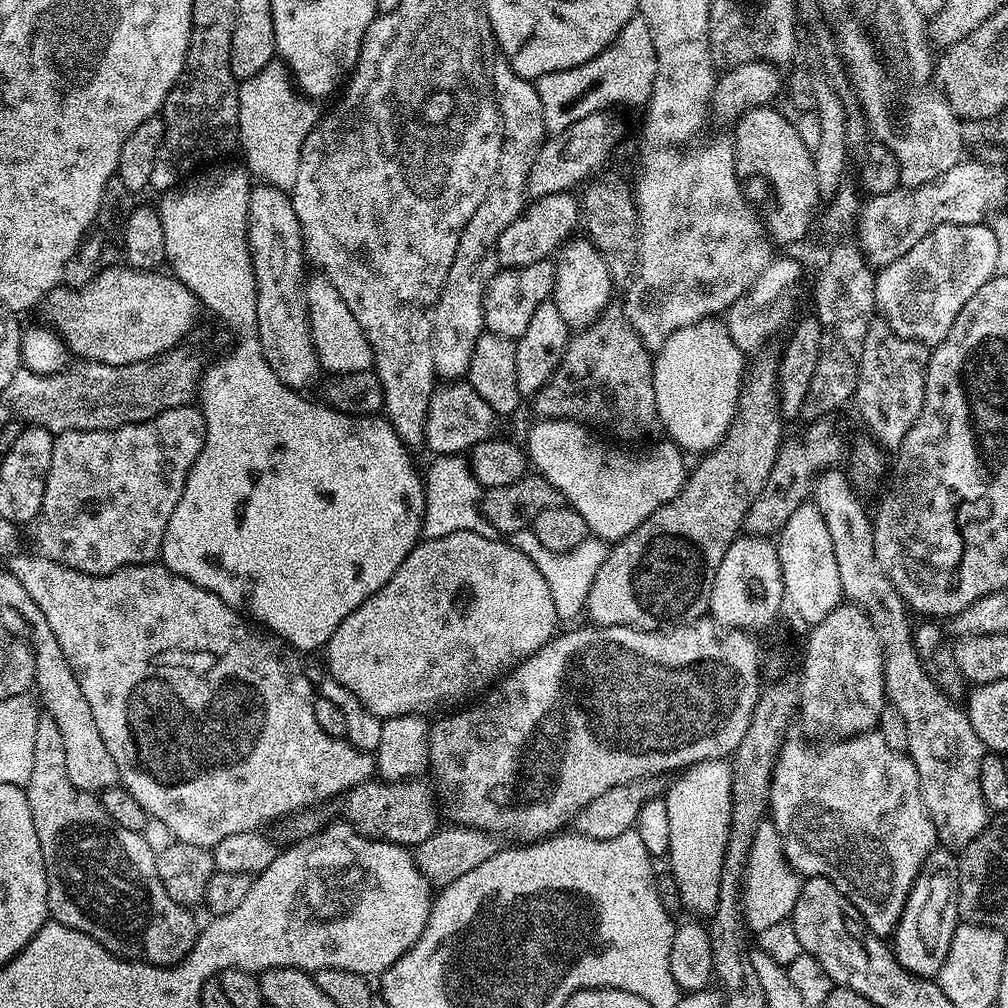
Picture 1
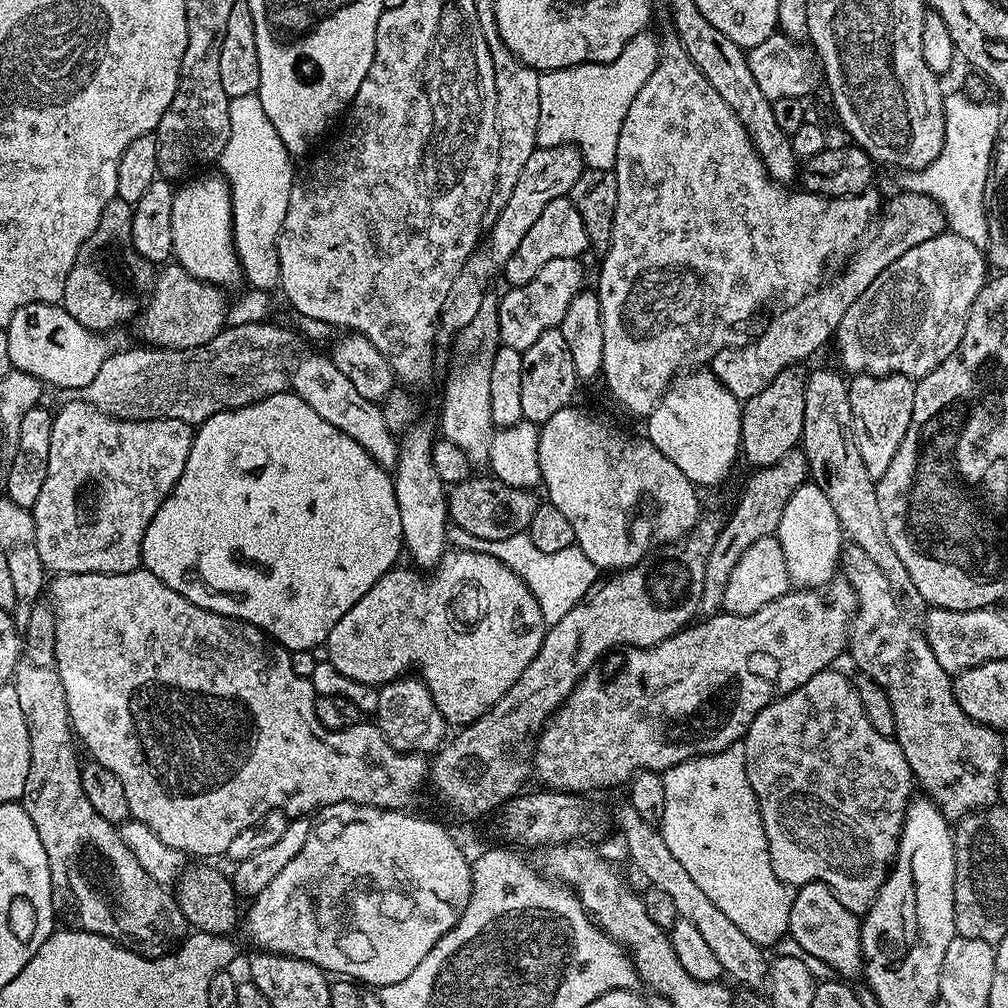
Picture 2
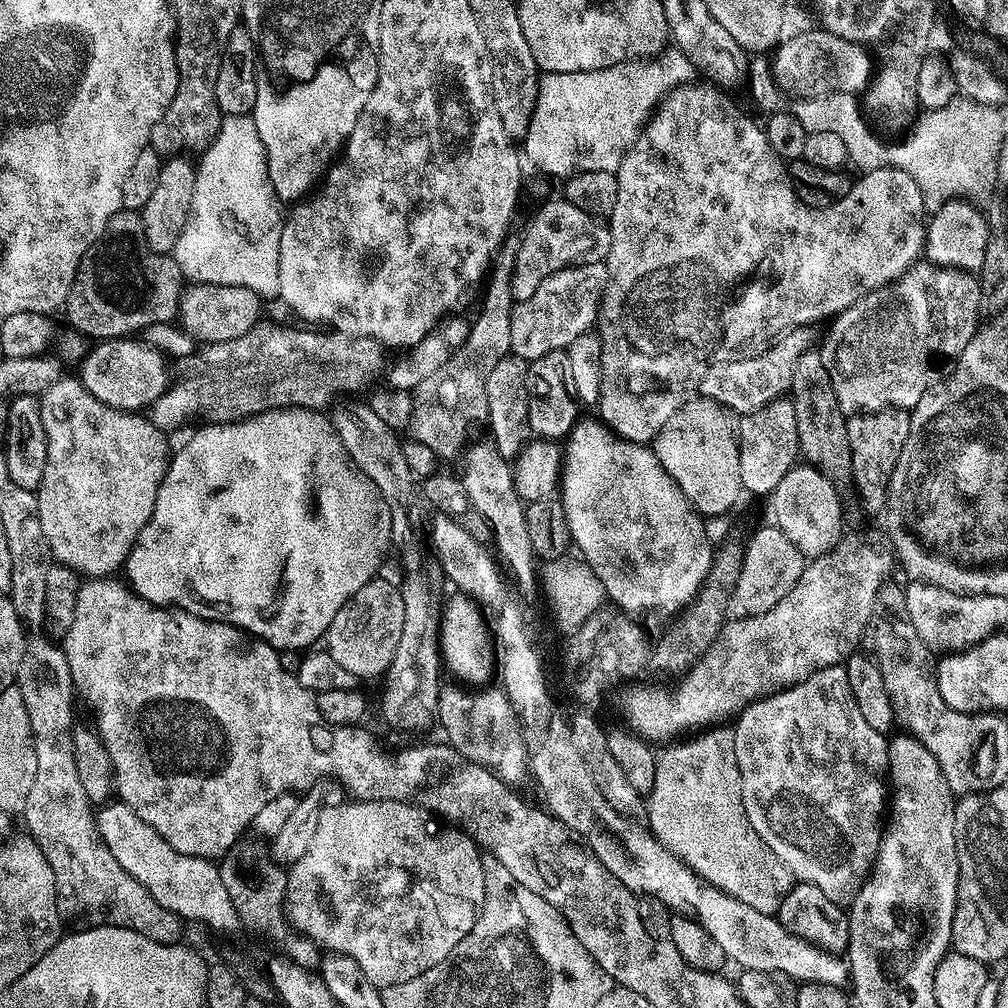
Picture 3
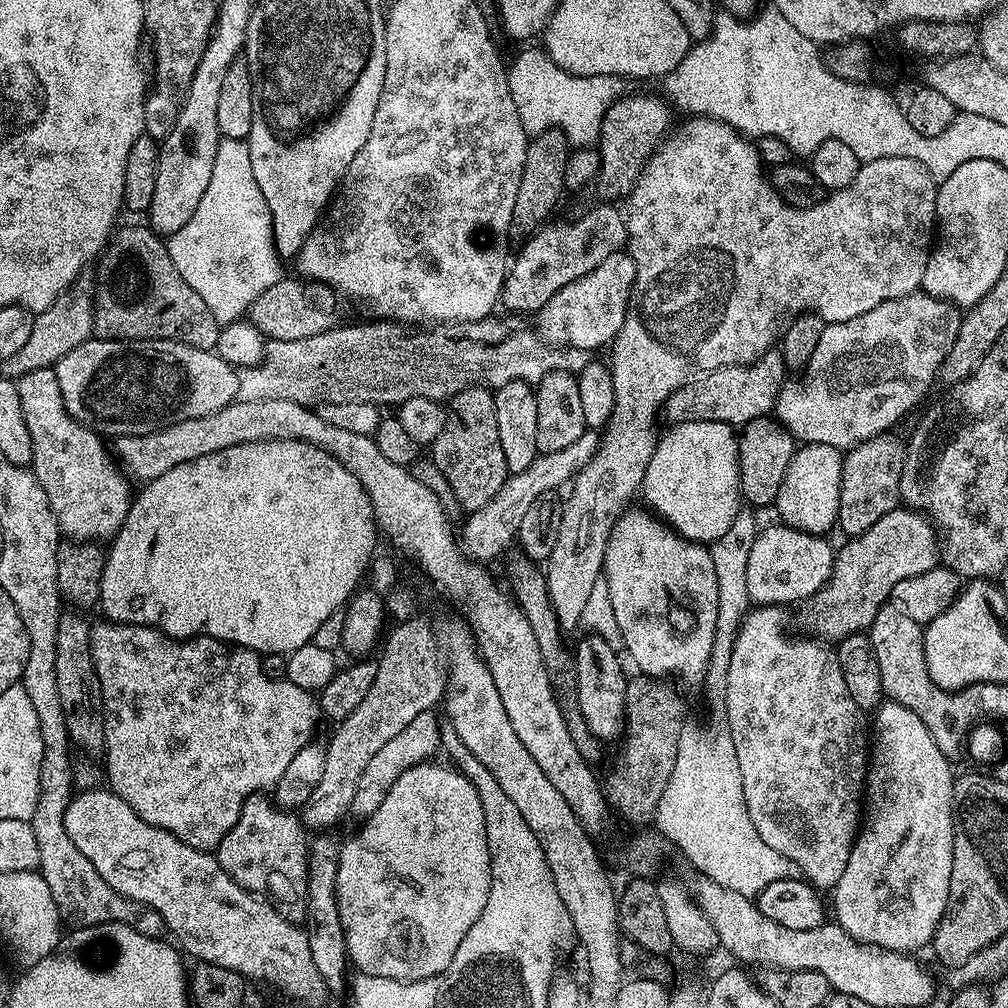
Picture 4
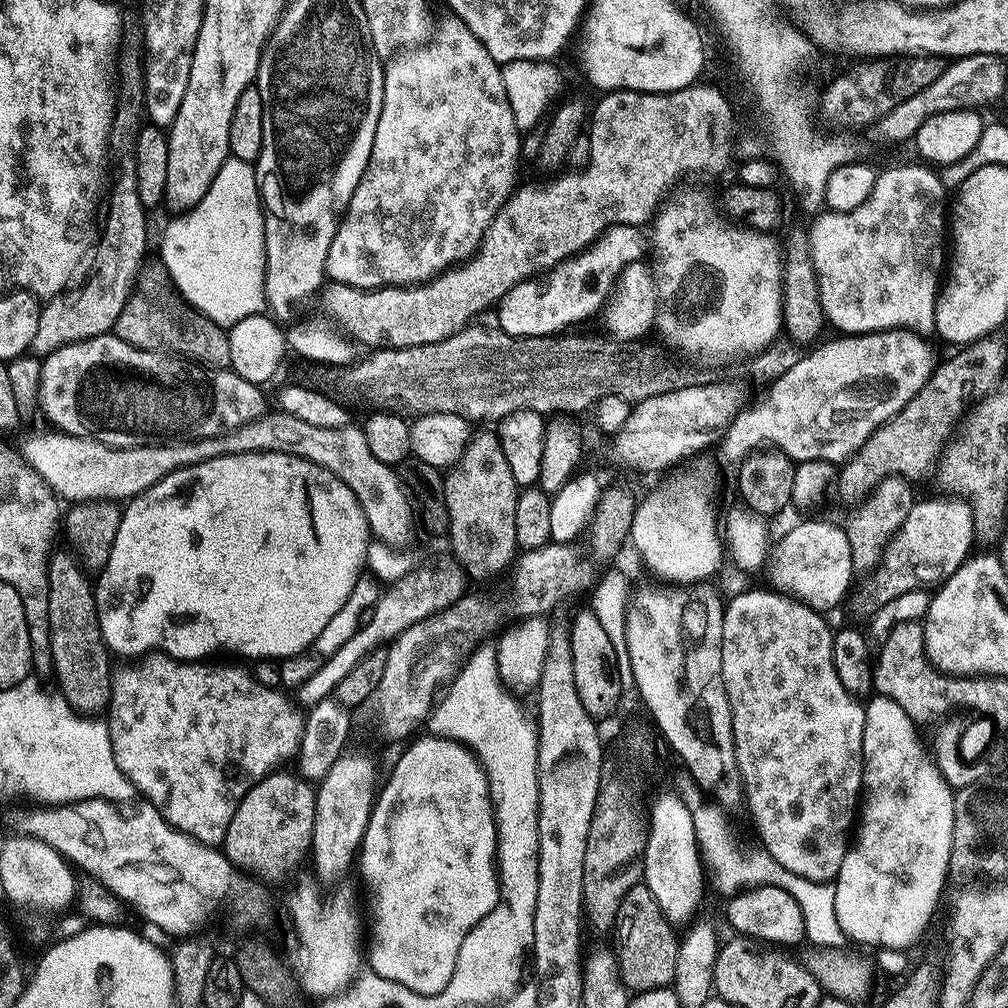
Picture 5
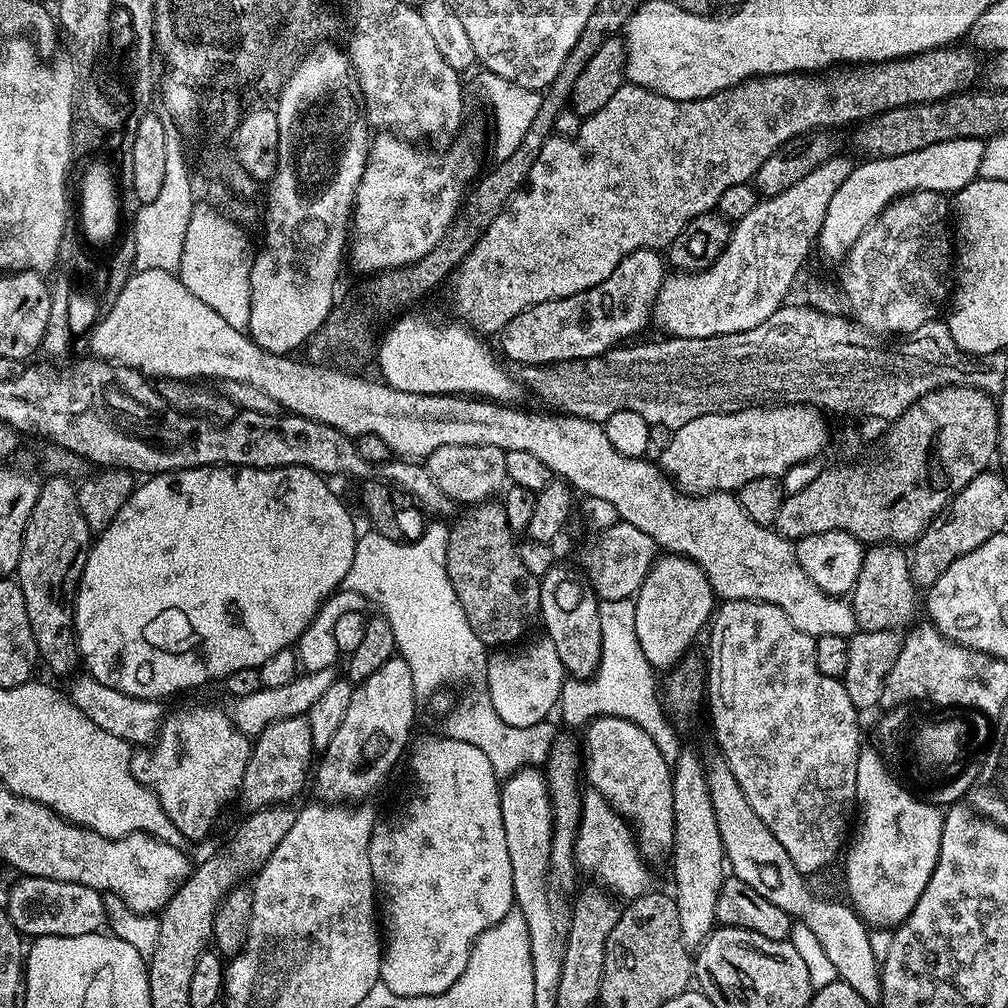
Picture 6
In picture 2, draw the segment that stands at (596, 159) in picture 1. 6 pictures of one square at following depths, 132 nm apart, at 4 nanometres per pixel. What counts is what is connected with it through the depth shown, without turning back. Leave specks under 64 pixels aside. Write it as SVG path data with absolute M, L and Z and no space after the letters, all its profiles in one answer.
M575 145L544 148L538 146L535 152L530 154L529 161L522 166L522 171L518 174L517 185L507 199L506 206L493 219L489 234L487 231L485 240L464 263L463 270L459 272L458 278L450 288L450 294L438 321L439 331L443 335L455 335L474 320L481 309L482 298L488 294L487 282L513 257L519 243L526 238L527 231L534 226L535 220L546 210L546 206L552 201L567 197L585 169L583 153Z

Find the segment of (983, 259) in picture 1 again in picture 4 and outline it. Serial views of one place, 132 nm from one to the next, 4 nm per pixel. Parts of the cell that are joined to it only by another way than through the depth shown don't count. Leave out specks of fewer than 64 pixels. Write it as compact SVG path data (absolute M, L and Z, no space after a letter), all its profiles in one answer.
M923 291L912 293L911 296L903 296L897 300L887 300L882 302L882 306L876 306L874 310L870 310L866 315L858 318L850 318L846 322L838 322L824 327L818 344L814 346L814 352L810 354L810 358L802 369L804 377L801 380L785 379L781 386L780 393L777 394L776 405L774 407L774 416L784 428L795 437L797 441L805 444L825 444L826 446L834 446L841 450L854 448L864 440L870 439L872 436L879 436L892 430L892 427L927 394L932 388L932 383L937 383L940 375L940 365L943 364L946 354L950 354L950 350L954 346L954 338L956 332L960 329L961 317L945 301L936 300L933 296L925 294Z

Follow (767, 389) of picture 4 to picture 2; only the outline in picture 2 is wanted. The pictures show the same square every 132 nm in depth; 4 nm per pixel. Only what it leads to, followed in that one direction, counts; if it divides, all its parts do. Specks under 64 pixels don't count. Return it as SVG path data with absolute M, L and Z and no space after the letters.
M897 191L892 201L887 201L870 239L855 249L854 255L847 261L848 269L836 281L825 283L814 292L809 292L801 300L789 303L768 325L757 340L749 342L745 348L726 346L710 362L710 371L720 380L739 401L745 402L756 396L782 374L782 370L799 365L799 360L812 356L824 343L829 343L836 328L842 322L846 310L862 298L866 286L890 267L906 250L939 236L945 231L946 221L940 204L921 192Z

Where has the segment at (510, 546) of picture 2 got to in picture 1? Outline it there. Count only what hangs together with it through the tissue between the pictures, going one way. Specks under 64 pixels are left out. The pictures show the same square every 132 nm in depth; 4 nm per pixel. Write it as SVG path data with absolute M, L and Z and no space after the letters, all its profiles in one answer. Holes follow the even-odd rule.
M437 455L428 468L424 482L424 527L425 540L442 538L455 532L473 532L492 536L494 530L480 510L482 487L472 473L469 461L463 455ZM526 527L521 532L511 533L510 542L518 550L522 550L522 554L526 554L526 558L530 558L534 566L538 566L542 578L546 578L546 586L550 586L550 595L554 598L554 610L561 621L568 620L579 612L581 615L585 611L584 603L590 594L594 576L598 574L602 562L606 562L609 545L605 541L598 536L589 535L588 539L582 542L582 546L574 546L574 550L569 552L555 552L546 550L546 546L538 542L531 527Z

